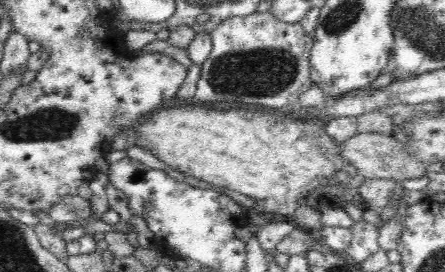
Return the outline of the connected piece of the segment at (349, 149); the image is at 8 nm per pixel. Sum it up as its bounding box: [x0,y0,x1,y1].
[340,132,428,184]

